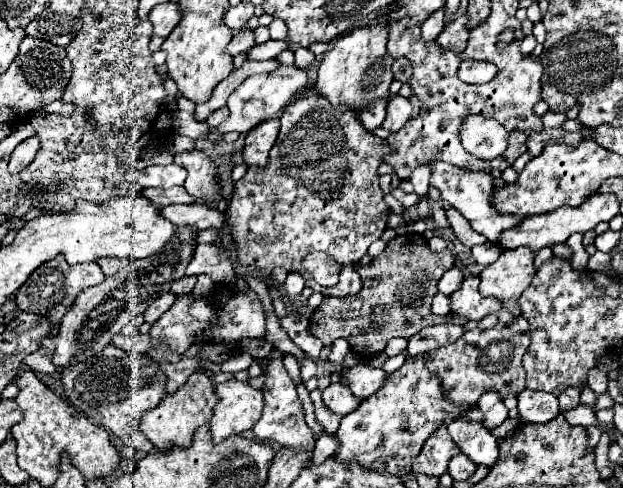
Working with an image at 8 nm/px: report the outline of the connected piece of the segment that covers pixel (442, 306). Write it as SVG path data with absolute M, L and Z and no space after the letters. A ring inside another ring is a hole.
M437 293L435 299L433 299L433 309L431 309L435 315L449 315L451 313L451 303L449 303L449 297Z

